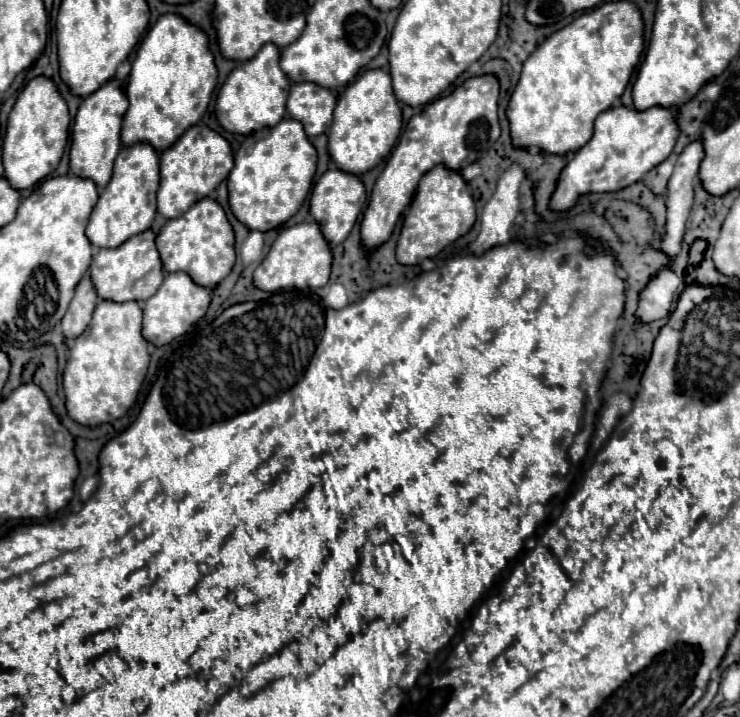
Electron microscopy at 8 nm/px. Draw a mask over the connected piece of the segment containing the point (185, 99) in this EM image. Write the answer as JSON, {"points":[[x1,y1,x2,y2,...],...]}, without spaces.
{"points":[[177,13,161,15,141,41,141,47,133,61,133,69,129,73,129,85,127,85,129,109,123,117,123,129,121,129,123,143,131,145,145,141,151,143,157,151,171,147,191,125,201,121,211,101,211,93,215,91,215,85,217,85,217,67,213,53,209,49,207,33]]}

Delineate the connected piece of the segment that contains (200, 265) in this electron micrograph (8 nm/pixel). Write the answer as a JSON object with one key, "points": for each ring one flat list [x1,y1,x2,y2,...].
{"points":[[211,197,197,201,181,217,169,219,157,235,157,249,161,253,163,269,167,273,185,271,193,277,195,283,199,283,203,287,211,287,211,289,219,281,223,281,235,265,235,233,233,233,233,227,227,221,223,207,217,203,217,199,211,199]]}

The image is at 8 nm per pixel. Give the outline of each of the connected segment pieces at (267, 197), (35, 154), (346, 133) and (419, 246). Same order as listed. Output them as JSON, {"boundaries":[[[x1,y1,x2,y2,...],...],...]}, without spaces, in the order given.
{"boundaries":[[[285,117,275,127,265,127,245,137,235,153,235,167,229,173,229,205,235,217,249,229,269,231,291,219,307,193,311,191,317,171,317,151,307,139,303,125]],[[39,75,23,87,9,115,1,155,5,177,11,177,11,185,15,185,15,189,29,189,55,171,69,139,69,123,71,115,67,103,61,97,53,79]],[[383,69,363,71,361,77,355,79,337,101,337,107,333,113,333,125,329,129,329,155,339,169,347,169,347,173,361,175,361,173,373,169,375,165,379,165,391,153,391,149,395,147,395,143,399,139,401,125,403,125,403,115,401,115,399,101,391,87,391,75]],[[435,165,427,171,421,181,417,195,403,219,399,243,397,243,397,261,403,265,419,265,427,257,435,257,451,241,465,235,475,223,475,201,467,187,467,181,453,169,445,165]]]}

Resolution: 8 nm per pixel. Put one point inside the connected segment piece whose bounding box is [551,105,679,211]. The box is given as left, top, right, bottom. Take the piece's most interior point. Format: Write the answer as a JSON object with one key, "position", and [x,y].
{"position":[627,143]}

